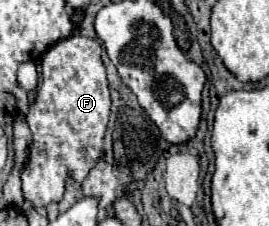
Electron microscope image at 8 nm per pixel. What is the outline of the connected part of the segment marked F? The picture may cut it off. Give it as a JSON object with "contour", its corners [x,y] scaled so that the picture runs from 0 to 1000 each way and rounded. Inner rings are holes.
{"contour":[[[264,150],[257,168],[197,195],[152,265],[152,363],[100,504],[100,549],[123,584],[123,637],[108,717],[78,779],[93,885],[108,885],[123,912],[175,912],[182,894],[212,894],[234,867],[249,770],[271,770],[286,805],[301,805],[331,770],[331,752],[383,690],[383,602],[405,540],[405,478],[413,434],[390,292],[375,274],[375,186],[361,168]]]}

